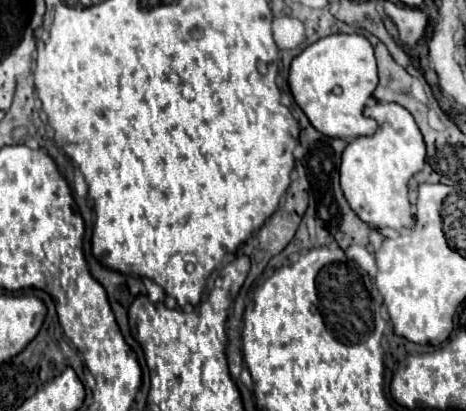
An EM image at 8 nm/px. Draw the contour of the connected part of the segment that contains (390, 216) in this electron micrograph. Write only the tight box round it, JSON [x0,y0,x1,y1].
[340,103,426,229]

